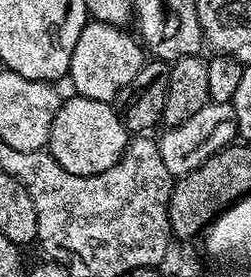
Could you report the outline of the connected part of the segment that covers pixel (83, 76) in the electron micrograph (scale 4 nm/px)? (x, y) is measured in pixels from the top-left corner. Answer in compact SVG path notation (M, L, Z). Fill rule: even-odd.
M89 21L81 29L81 37L77 37L77 45L73 49L73 61L69 72L69 80L75 88L74 94L84 95L93 101L105 101L114 104L118 100L121 89L141 73L145 62L145 48L134 34L113 27L108 23Z

